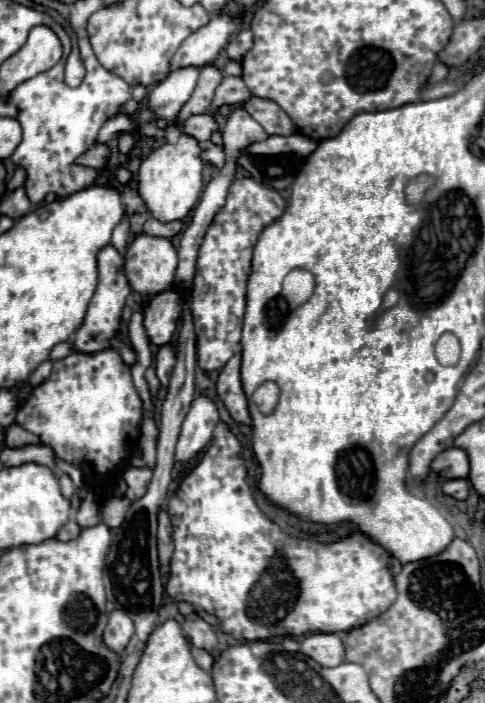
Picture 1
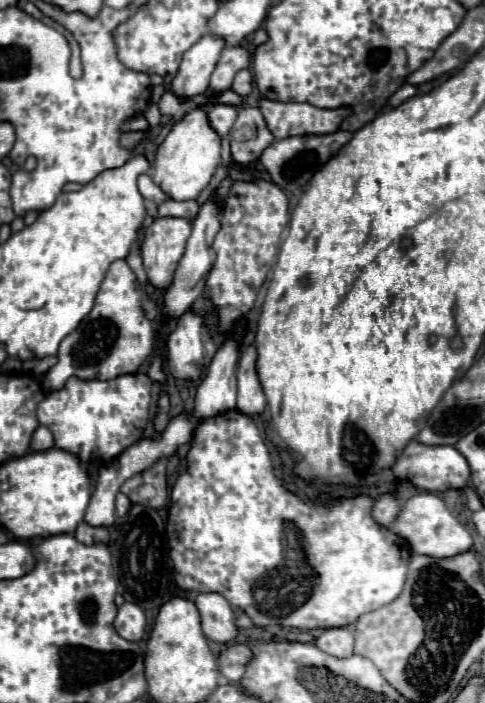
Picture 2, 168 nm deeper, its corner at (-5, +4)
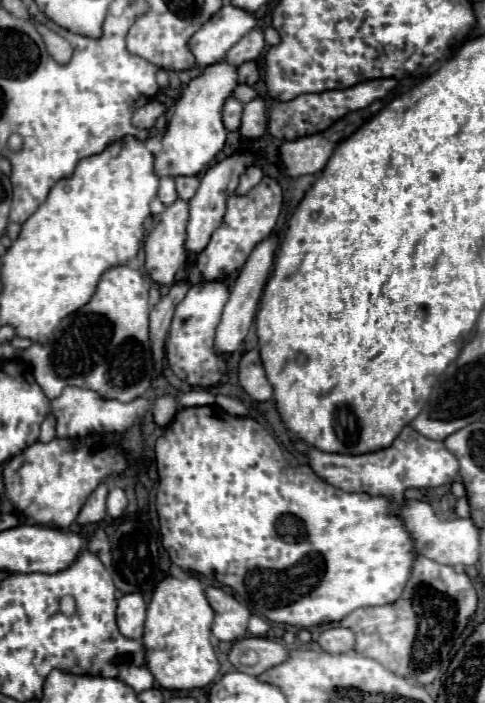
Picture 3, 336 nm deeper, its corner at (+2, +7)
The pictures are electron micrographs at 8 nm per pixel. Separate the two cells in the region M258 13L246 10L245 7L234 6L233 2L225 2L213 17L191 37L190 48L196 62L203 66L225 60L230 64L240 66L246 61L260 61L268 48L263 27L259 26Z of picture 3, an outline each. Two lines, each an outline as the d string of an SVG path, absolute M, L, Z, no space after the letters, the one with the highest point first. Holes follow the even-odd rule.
M225 2L191 37L190 48L196 62L203 67L224 60L232 46L260 25L258 16L245 7Z
M258 26L242 37L236 45L226 52L224 60L230 64L240 66L246 61L260 61L267 50L263 27Z

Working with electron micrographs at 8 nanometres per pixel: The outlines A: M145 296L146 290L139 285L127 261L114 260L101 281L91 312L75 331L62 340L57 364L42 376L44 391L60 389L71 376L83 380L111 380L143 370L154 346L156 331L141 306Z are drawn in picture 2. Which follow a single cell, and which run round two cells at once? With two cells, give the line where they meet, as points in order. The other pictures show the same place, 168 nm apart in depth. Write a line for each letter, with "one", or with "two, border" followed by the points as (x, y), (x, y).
A: one

